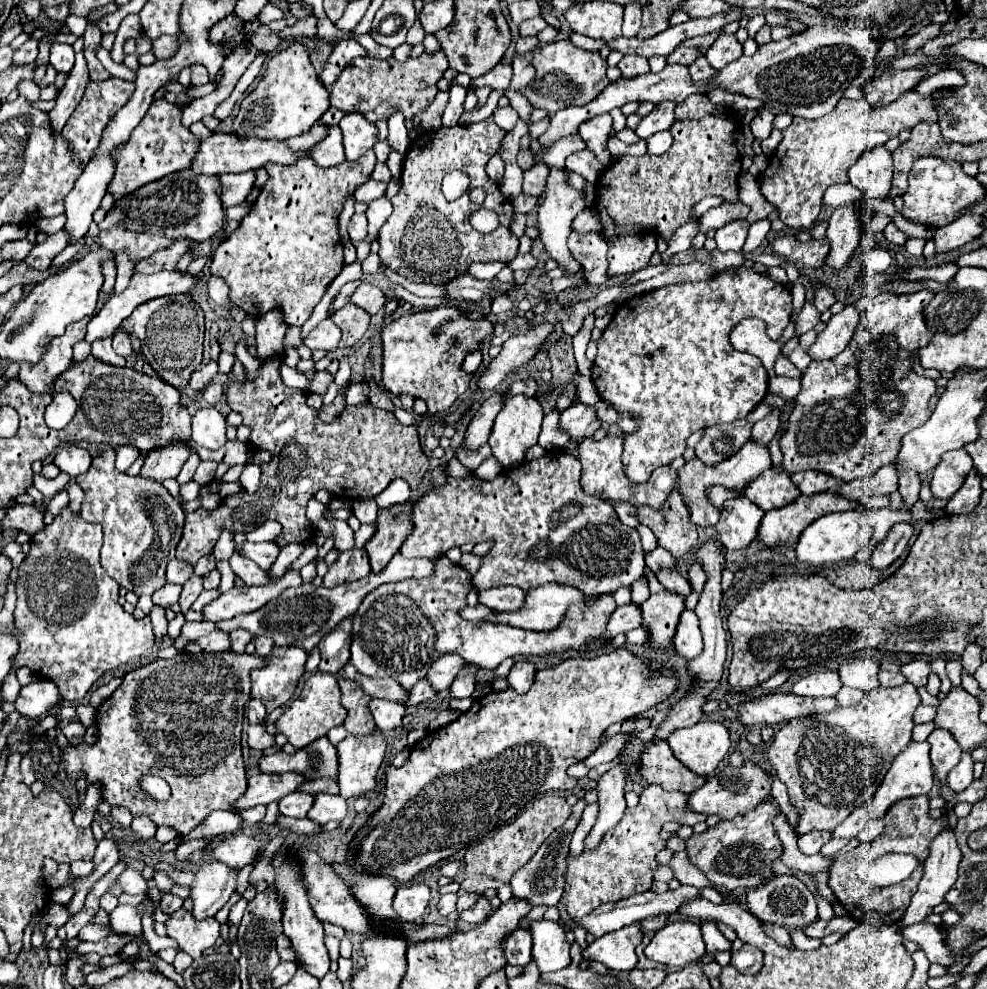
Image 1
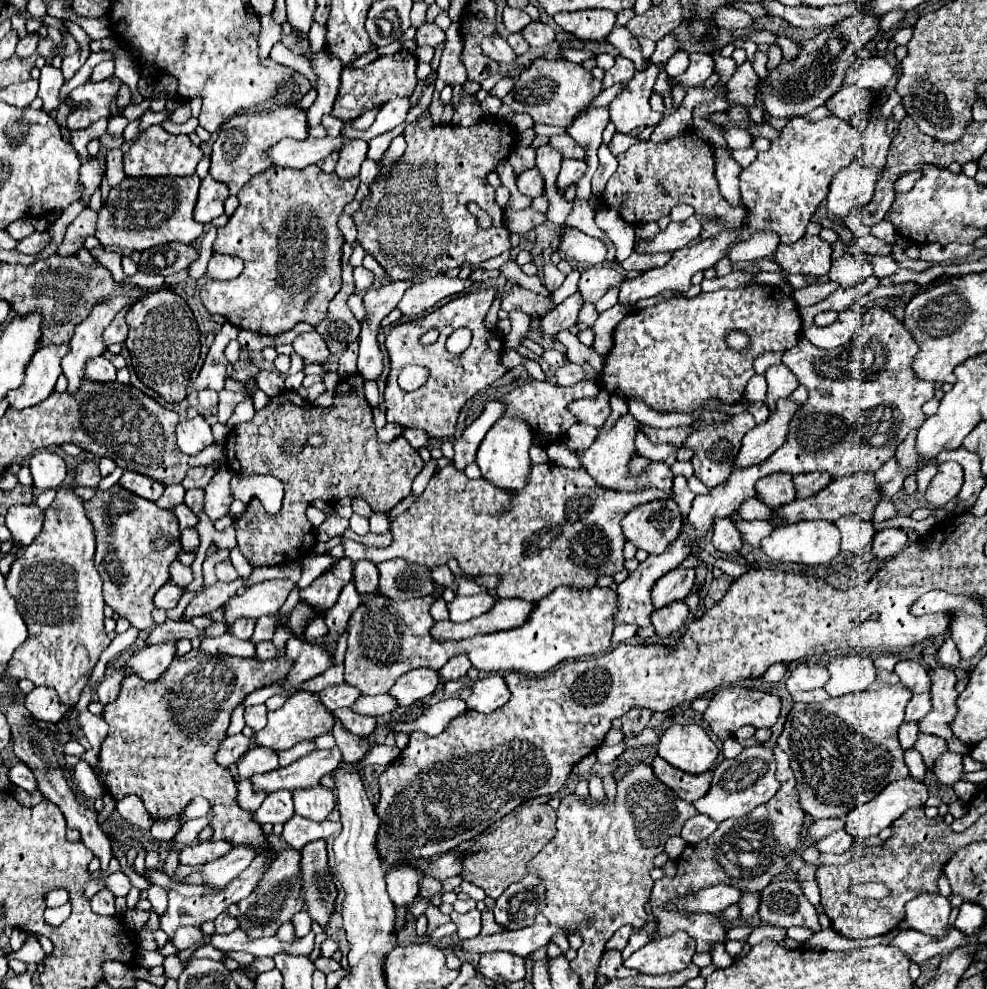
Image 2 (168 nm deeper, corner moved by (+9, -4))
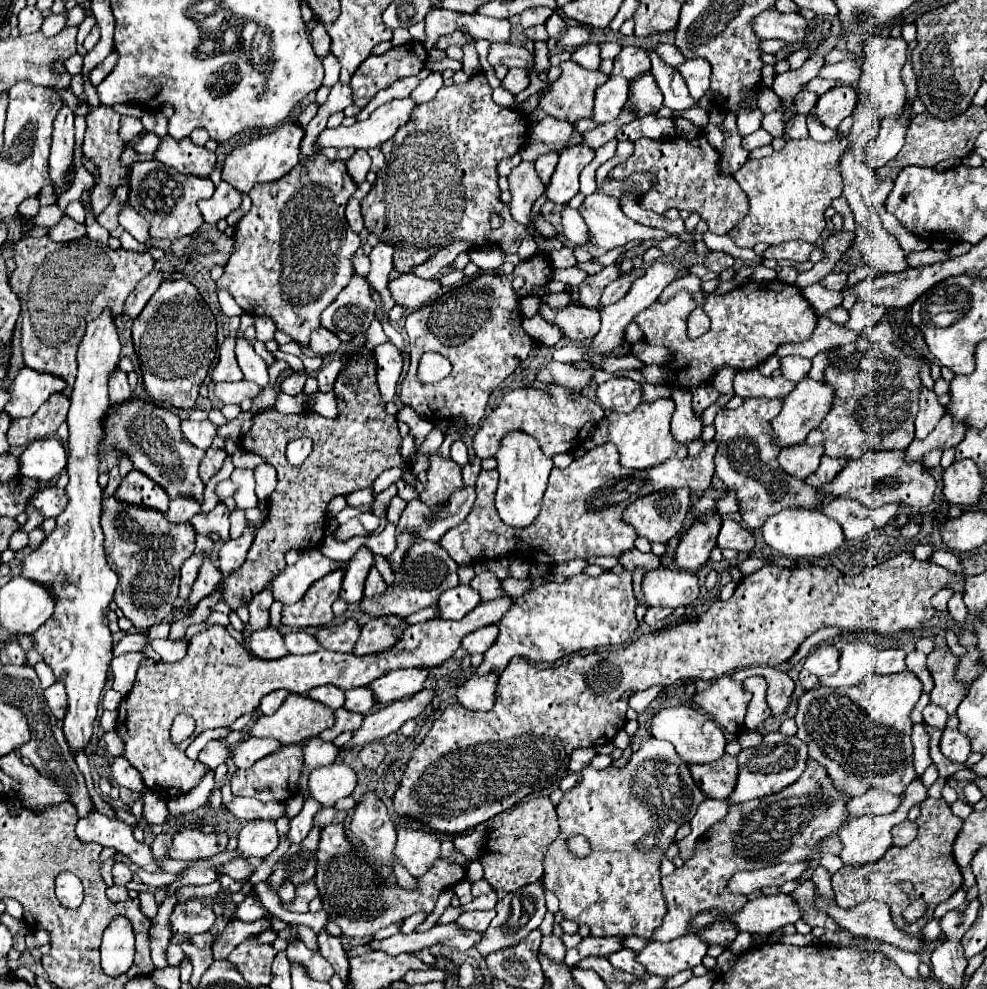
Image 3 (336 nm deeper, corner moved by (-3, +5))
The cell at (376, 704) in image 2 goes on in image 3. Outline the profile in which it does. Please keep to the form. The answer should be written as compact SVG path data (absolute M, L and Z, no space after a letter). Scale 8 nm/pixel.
M361 686L361 688L353 688L353 690L345 692L345 704L343 704L345 710L359 712L359 714L367 716L367 714L371 714L371 708L373 706L375 706L373 692L369 688Z

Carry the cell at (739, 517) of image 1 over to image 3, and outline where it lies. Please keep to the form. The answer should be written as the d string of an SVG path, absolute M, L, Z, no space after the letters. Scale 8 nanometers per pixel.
M723 520L721 532L717 536L717 546L719 548L733 548L739 552L751 552L755 548L755 538L741 524L737 524L733 520Z

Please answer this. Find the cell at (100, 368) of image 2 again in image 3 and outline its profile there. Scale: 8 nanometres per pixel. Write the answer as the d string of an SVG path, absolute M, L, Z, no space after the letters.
M115 370L109 380L109 400L111 400L113 408L131 400L131 388L127 384L127 374L121 370Z

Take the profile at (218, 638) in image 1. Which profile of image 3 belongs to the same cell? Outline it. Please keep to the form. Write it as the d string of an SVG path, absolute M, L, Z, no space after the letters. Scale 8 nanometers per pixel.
M271 626L249 636L249 650L261 660L275 660L289 654L289 650L285 650L283 636Z

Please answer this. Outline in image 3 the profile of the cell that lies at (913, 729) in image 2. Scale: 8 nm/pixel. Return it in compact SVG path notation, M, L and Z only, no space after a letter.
M915 724L913 726L911 742L913 742L913 768L915 768L917 778L921 778L921 774L931 764L931 758L929 758L929 734L925 732L925 724Z

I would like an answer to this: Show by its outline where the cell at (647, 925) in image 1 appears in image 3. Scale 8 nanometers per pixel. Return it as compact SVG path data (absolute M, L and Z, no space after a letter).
M587 936L575 948L565 952L565 964L573 966L587 956L609 956L611 952L617 952L617 950L621 950L621 938L619 936L613 936L613 938Z

